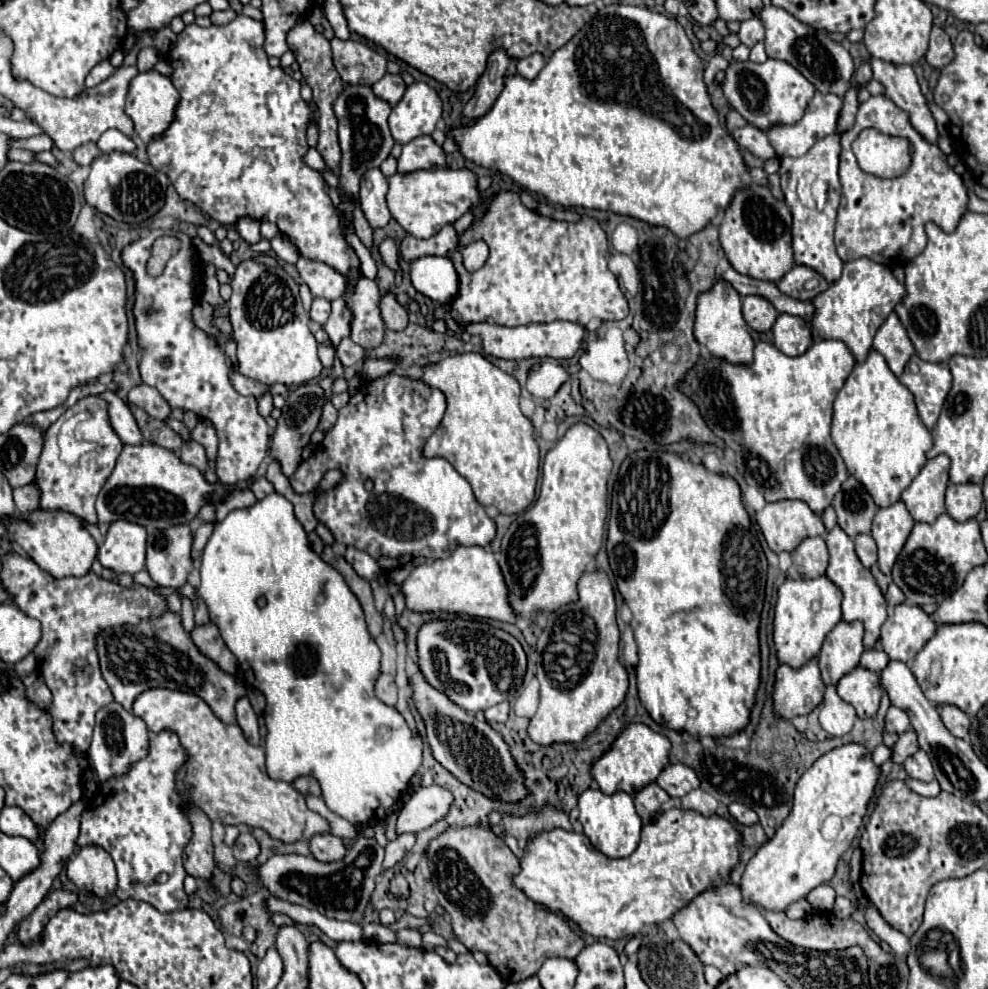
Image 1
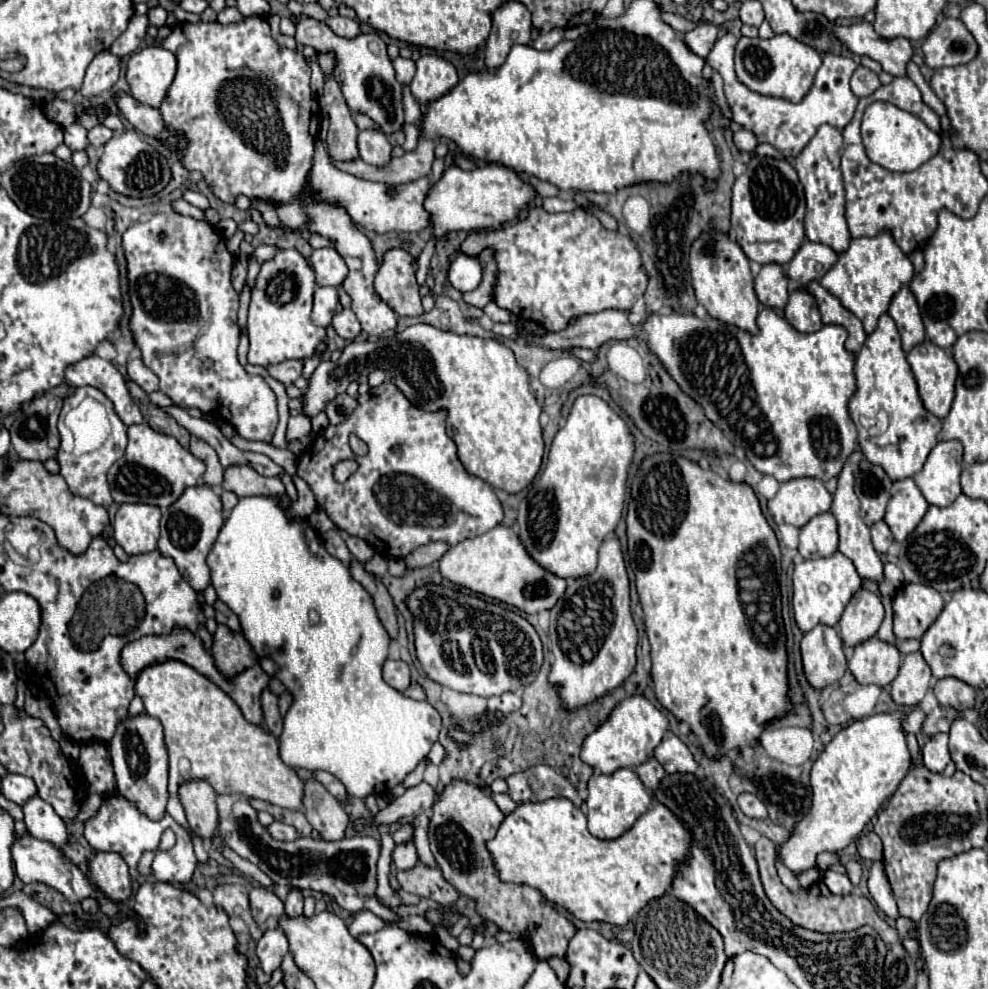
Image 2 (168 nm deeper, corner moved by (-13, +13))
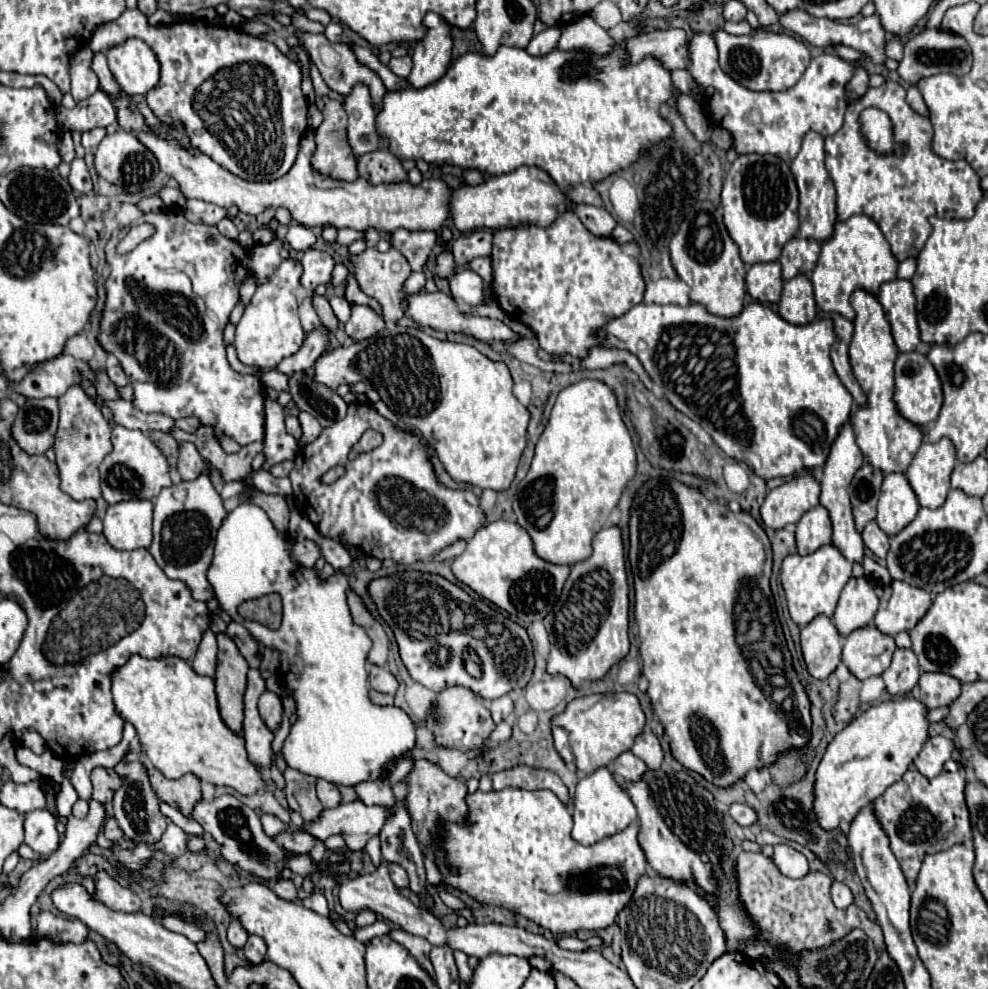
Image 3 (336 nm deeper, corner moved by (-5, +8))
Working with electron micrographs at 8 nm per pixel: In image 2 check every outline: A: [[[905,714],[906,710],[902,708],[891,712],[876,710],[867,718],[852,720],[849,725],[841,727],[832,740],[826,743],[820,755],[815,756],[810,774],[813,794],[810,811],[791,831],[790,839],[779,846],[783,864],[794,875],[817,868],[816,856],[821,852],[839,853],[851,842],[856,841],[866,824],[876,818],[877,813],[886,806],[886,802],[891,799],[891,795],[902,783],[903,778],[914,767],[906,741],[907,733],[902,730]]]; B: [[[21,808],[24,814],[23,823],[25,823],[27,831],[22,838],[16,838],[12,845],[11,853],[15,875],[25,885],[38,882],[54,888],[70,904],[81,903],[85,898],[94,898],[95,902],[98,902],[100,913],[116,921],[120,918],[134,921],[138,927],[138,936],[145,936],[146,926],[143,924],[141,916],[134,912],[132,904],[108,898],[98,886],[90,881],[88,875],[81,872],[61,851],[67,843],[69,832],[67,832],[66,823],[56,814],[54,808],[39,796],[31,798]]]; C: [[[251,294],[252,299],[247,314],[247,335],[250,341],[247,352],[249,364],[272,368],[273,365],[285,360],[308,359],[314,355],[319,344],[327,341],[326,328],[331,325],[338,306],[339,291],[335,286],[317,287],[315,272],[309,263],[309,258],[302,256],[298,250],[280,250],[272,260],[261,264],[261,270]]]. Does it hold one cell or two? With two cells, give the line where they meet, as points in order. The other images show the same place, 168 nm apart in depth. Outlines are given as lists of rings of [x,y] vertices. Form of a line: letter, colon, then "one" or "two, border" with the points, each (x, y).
A: one
B: two, border (27, 832), (44, 841), (61, 849)
C: two, border (317, 287), (312, 294), (312, 307), (309, 319), (325, 329)

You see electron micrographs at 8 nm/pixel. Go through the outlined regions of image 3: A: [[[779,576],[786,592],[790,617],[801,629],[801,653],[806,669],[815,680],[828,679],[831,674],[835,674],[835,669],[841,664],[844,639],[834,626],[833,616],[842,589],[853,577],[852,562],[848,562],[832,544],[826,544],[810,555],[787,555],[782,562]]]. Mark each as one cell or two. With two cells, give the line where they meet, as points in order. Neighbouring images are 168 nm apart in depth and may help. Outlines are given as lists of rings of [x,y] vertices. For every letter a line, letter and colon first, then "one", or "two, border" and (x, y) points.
A: two, border (832, 618), (825, 614), (818, 614), (801, 629)

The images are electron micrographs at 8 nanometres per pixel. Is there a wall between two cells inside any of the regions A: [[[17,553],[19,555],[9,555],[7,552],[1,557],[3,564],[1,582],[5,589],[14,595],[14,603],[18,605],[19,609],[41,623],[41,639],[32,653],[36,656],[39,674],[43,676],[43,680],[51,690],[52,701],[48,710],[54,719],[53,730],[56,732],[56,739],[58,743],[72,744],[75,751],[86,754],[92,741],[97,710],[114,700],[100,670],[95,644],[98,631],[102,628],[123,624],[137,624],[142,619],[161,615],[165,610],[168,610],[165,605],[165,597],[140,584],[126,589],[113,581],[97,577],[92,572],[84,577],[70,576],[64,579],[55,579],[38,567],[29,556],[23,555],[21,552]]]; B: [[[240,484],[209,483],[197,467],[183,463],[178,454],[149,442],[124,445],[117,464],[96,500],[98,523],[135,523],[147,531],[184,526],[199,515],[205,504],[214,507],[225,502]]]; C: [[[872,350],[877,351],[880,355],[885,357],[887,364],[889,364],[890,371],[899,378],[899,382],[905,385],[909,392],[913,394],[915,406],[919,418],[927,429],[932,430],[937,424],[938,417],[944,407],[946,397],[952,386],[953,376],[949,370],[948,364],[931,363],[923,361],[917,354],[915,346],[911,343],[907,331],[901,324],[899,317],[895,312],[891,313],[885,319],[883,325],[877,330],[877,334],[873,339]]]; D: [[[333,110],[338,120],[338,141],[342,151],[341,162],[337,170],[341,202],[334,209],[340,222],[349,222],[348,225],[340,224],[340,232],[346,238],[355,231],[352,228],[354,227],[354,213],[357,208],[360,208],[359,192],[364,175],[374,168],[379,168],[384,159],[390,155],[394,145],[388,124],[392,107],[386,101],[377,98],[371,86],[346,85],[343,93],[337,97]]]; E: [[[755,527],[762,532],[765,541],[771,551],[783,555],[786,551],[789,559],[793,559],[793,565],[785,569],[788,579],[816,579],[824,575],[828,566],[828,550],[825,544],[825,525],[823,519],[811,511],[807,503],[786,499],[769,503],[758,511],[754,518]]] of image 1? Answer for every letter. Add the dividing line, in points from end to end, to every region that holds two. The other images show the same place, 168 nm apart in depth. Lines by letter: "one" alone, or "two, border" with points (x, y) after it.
A: one
B: one
C: two, border (915, 354), (906, 362), (902, 372), (897, 377)
D: one
E: two, border (822, 537), (820, 535), (808, 536), (788, 555)

